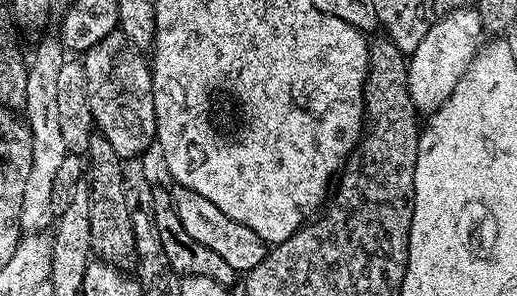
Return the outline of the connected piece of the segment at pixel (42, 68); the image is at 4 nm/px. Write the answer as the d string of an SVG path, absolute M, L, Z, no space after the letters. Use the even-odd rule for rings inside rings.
M55 38L40 44L32 55L32 63L27 64L26 105L22 112L32 134L32 168L26 180L26 190L22 192L22 213L20 229L24 233L44 233L49 230L54 219L52 194L54 193L54 173L67 157L66 141L62 141L62 133L58 122L58 72L66 58L63 42ZM56 42L56 43L55 43Z

